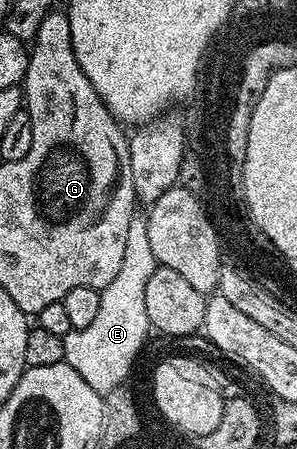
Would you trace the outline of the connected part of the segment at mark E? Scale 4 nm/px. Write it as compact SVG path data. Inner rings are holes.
M134 213L131 224L127 228L127 248L123 248L123 264L119 264L119 272L115 272L115 280L107 284L101 291L99 312L95 321L87 324L82 330L70 330L65 335L65 363L95 392L101 395L111 392L116 386L125 386L125 377L133 370L133 361L137 353L145 346L145 337L151 334L149 317L147 316L147 280L151 272L155 272L158 262L151 252L150 237L147 236L148 224L146 215Z

